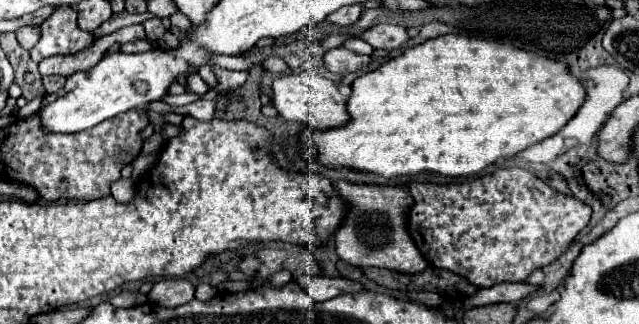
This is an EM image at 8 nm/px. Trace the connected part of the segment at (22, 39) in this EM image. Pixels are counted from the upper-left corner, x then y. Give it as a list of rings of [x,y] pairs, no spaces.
[[[22,27],[16,31],[16,37],[24,49],[32,49],[40,37],[40,29],[38,27]]]

